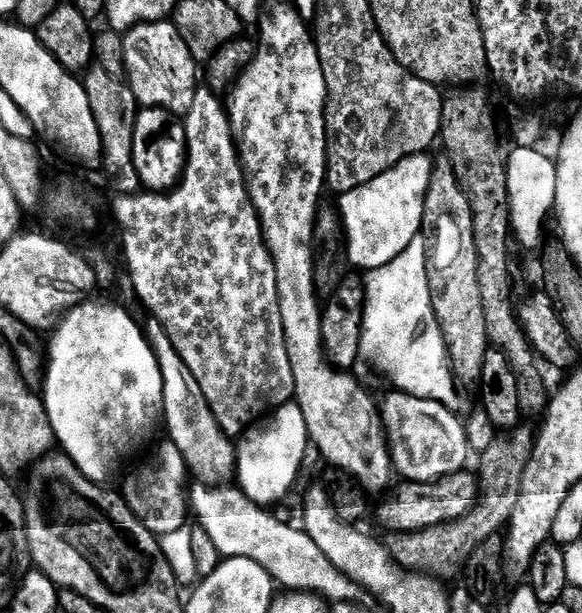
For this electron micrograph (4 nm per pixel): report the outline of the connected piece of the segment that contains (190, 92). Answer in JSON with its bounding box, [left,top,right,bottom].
[123,20,197,115]

